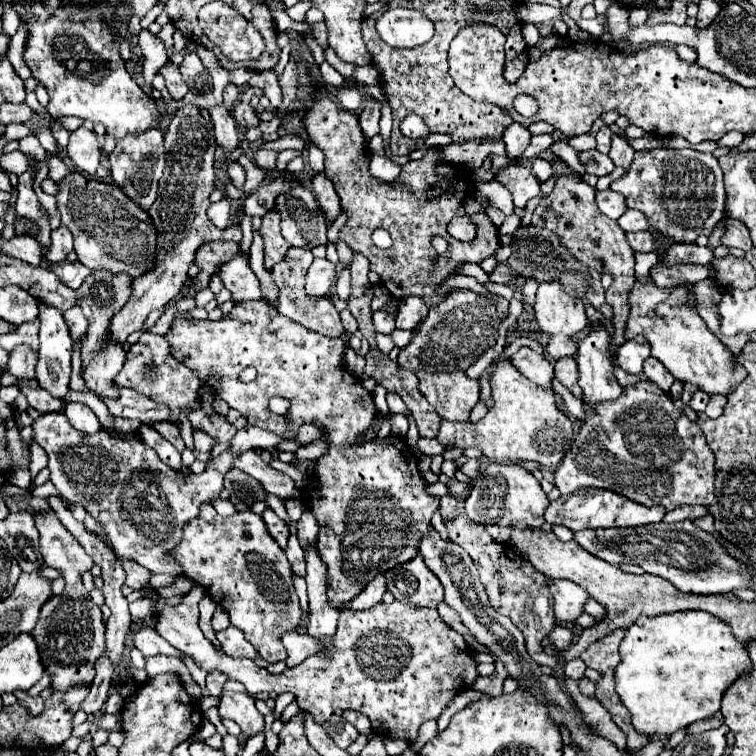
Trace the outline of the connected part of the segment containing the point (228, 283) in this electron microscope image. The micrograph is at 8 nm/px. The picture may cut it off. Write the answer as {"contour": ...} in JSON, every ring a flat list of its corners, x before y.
{"contour":[[245,217,241,223,243,231,243,241,241,241,241,253,233,257,233,261,223,265,223,271,219,277,223,279,225,287,231,291,231,301,233,303,243,303,243,301,257,301,261,299,261,289,259,281,249,267,249,247,253,243,253,231,251,231,251,217]]}

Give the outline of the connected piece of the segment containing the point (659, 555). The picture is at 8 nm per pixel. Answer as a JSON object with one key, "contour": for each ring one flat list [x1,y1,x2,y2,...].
{"contour":[[661,521,627,529,583,529,573,535,573,541,607,563,639,565,645,573,667,579,683,593,729,595,737,587,749,587,751,583,751,569,739,565,729,553,725,553,725,549,717,543,713,535,695,527,693,521]]}

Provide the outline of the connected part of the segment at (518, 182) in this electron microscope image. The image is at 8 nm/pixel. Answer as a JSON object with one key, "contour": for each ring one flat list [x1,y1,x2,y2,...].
{"contour":[[511,163,505,169,495,171,495,181,509,189,515,207,521,207,521,209,525,209,525,203,535,195,539,195,541,191,541,183,531,173,531,169,519,163]]}

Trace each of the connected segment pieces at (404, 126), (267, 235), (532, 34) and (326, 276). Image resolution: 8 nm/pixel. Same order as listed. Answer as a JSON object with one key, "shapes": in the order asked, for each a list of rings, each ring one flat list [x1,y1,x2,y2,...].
{"shapes":[[[410,114,400,124,401,132,410,138,429,137,429,127,423,123,421,117]],[[271,209,265,217,263,217,263,225,261,225,261,237,263,237,263,251,265,251,265,269,271,271,271,267,275,263,279,263,287,249,289,249,289,243,283,239,281,235,281,217,277,213,277,209]],[[523,25,521,35,523,35,523,41,527,43,527,47,533,47,539,41,539,31,535,29,535,25]],[[315,259,307,271,305,293,309,293,309,297,325,297,335,285,335,281,337,281,335,265,327,259]]]}

